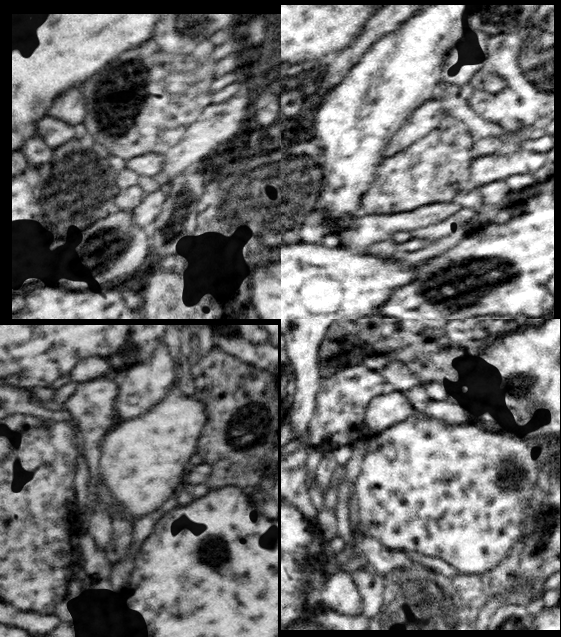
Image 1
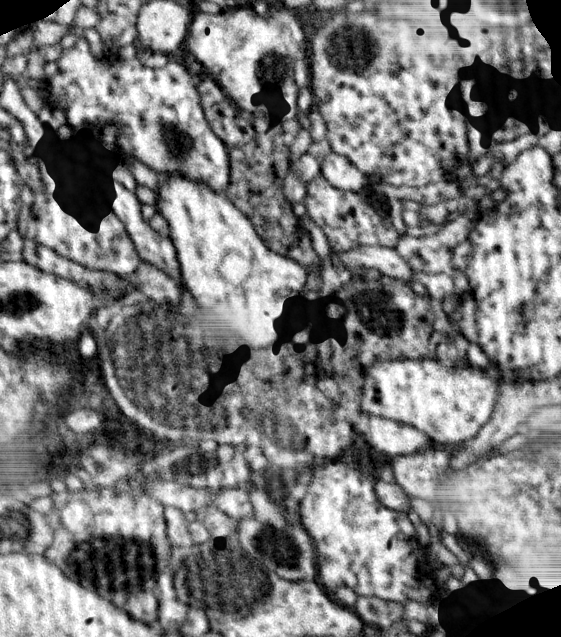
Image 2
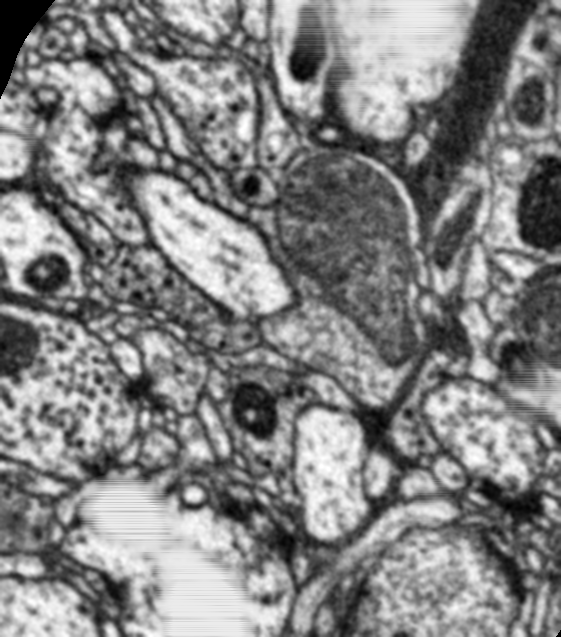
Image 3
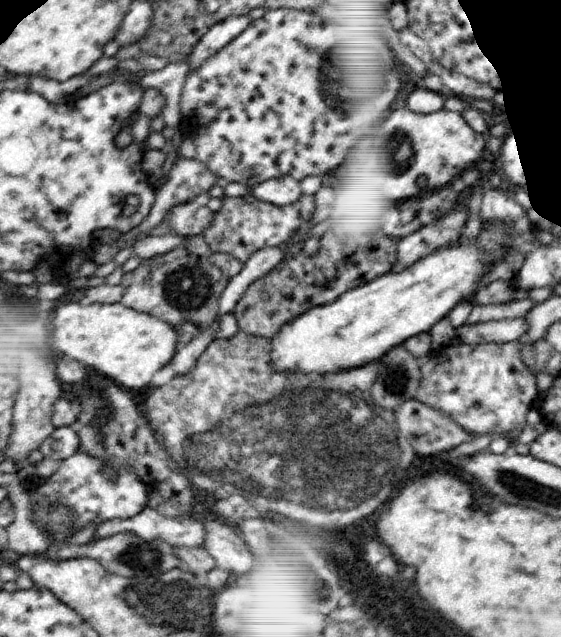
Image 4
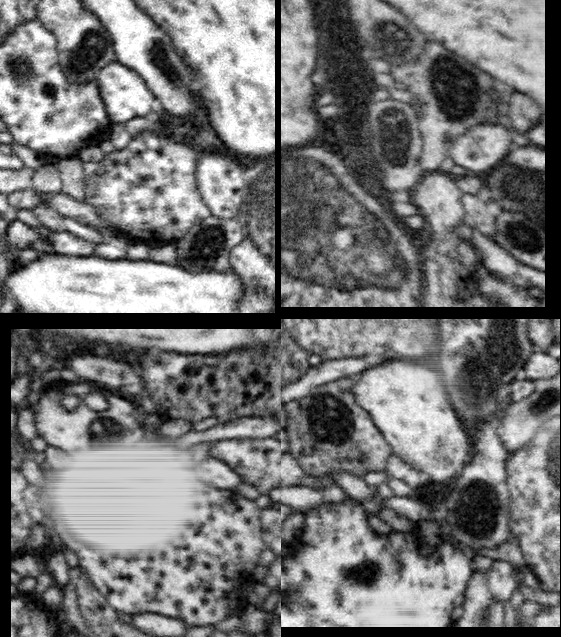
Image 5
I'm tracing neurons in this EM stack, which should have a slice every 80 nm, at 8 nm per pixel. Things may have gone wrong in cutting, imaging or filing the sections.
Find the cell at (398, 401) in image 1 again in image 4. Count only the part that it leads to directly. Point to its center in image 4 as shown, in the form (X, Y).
(285, 190)

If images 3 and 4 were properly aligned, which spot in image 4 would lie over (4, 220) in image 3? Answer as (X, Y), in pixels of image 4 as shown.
(467, 131)

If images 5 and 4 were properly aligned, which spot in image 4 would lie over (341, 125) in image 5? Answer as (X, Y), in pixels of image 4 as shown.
(348, 555)

